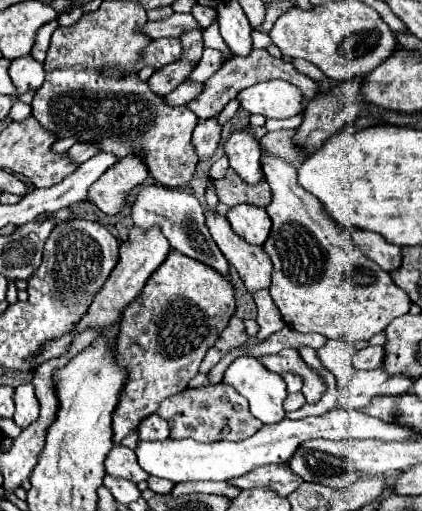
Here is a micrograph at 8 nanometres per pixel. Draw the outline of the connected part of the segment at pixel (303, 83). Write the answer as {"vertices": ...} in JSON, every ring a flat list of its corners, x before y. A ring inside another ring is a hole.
{"vertices":[[253,50,251,56,247,56,247,58,231,58,231,60,227,60,227,62,203,84,201,94,199,94,195,100,191,100,191,102,187,104,187,108,189,108,199,120,215,118,215,116,225,108,225,104,227,104,231,98,235,98,243,88,247,88,247,86,251,86,251,84,255,84,255,82,273,80,273,78,281,78,281,80,287,80,287,82,295,84,295,86,303,92,303,98,305,98,305,100,313,100,313,98,319,94,317,84,315,84,311,78,299,74,299,72,293,68,293,64,289,64,289,62,285,62,285,60,273,58,267,50]]}

